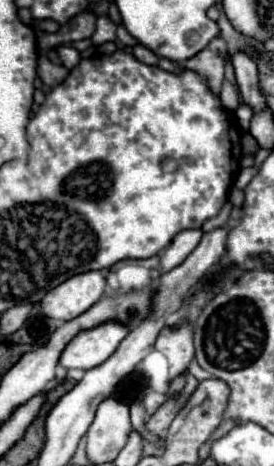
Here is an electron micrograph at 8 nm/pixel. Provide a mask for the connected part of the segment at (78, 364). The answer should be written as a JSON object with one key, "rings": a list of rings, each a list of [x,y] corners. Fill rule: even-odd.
{"rings":[[[102,322],[92,330],[82,330],[64,348],[60,364],[64,368],[90,370],[108,360],[116,352],[118,344],[124,340],[126,334],[128,326],[120,326],[120,322]]]}

